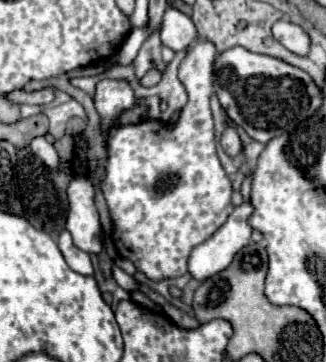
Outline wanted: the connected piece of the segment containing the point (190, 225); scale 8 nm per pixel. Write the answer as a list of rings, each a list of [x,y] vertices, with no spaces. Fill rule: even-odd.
[[[198,40],[188,48],[186,58],[180,64],[180,82],[188,88],[188,104],[180,112],[176,124],[160,120],[142,120],[138,124],[120,126],[110,136],[110,150],[106,162],[106,178],[102,192],[114,222],[114,238],[120,256],[134,262],[134,266],[150,280],[168,280],[186,274],[186,264],[194,244],[202,244],[206,236],[212,236],[234,210],[232,184],[216,156],[214,118],[210,110],[212,78],[214,78],[216,48],[212,42]]]

